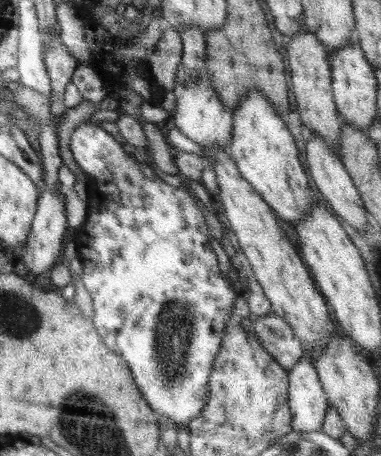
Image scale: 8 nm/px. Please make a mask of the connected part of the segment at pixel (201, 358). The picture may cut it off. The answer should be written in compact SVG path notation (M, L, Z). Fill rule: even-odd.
M86 121L75 127L71 132L70 151L78 166L88 175L88 215L86 222L81 229L75 232L73 240L76 246L76 257L83 263L82 284L90 293L94 317L92 322L97 333L102 337L102 342L114 353L117 353L127 362L127 367L131 370L133 381L138 385L143 397L151 406L157 417L169 418L179 427L183 423L188 427L189 420L196 418L201 409L205 407L208 400L208 381L212 370L213 360L221 351L221 338L224 338L224 327L228 324L228 319L234 313L234 303L238 294L230 283L229 278L220 274L220 267L217 263L217 255L211 248L209 242L210 230L205 222L205 217L195 203L195 192L186 184L171 186L161 180L155 174L153 168L144 163L138 156L129 156L122 148L122 144L107 133L97 123Z

